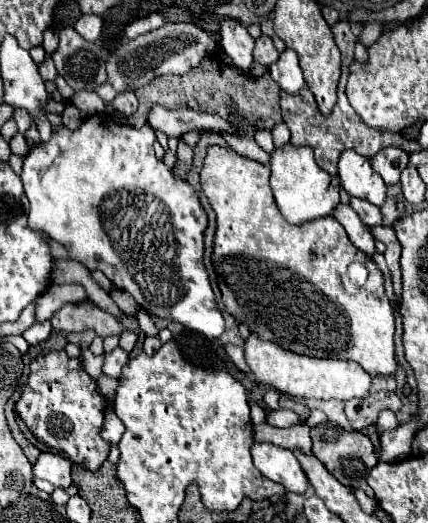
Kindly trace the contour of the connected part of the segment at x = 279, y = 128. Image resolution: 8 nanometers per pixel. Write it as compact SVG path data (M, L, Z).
M285 123L275 125L275 127L271 129L271 133L273 133L273 143L275 143L277 147L281 147L281 145L287 145L287 143L289 143L291 131L289 131L289 127L287 127Z

